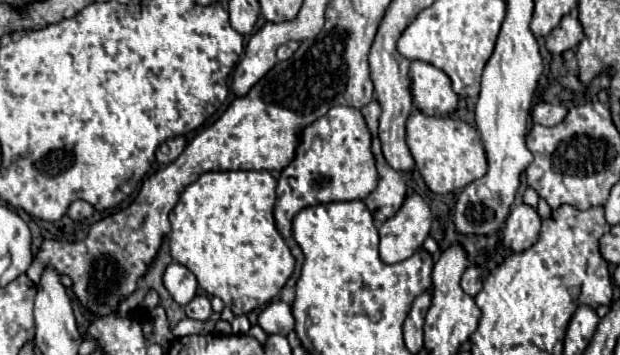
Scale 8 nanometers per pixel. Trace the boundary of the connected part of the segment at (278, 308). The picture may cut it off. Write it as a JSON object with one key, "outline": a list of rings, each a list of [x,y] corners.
{"outline":[[[283,301],[269,303],[261,315],[259,315],[259,325],[267,335],[289,335],[295,329],[295,317],[291,313],[291,307]]]}

